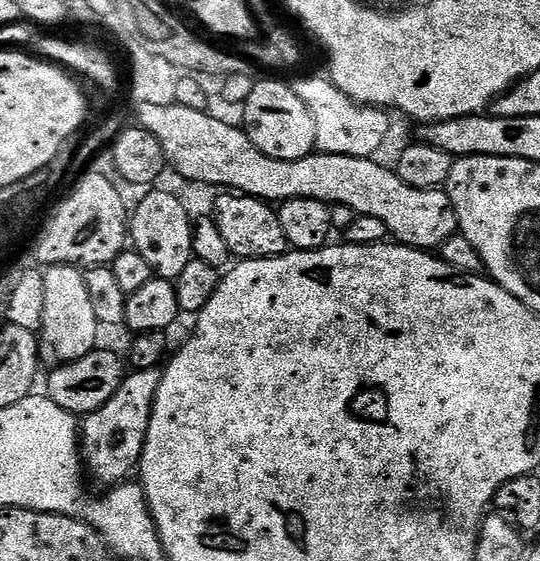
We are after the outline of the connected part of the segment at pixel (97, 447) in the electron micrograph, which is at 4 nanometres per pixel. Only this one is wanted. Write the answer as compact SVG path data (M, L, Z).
M158 368L134 370L122 385L96 411L89 413L80 424L80 455L85 471L102 487L109 490L125 481L130 471L139 467L156 394L160 390L162 372Z

